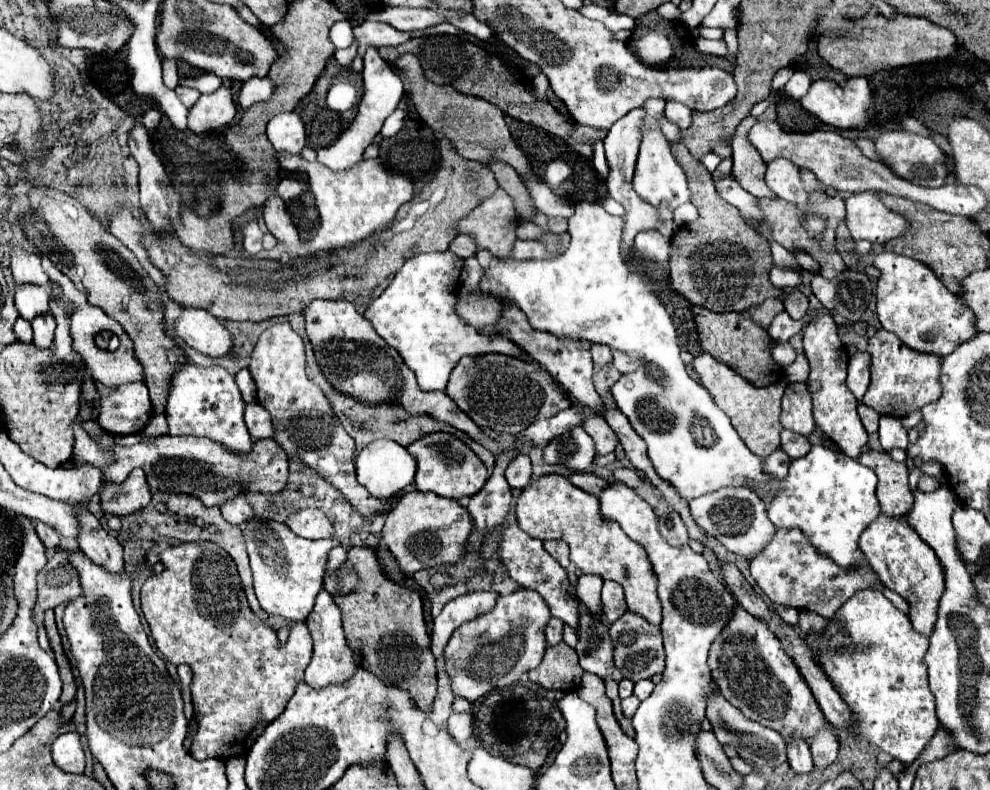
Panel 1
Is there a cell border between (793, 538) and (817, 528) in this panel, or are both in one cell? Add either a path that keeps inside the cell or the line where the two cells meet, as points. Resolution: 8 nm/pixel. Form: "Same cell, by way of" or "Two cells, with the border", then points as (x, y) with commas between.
Two cells, with the border (777, 528), (795, 527), (801, 529), (805, 536), (808, 536), (809, 540), (815, 544), (816, 549), (825, 555)

